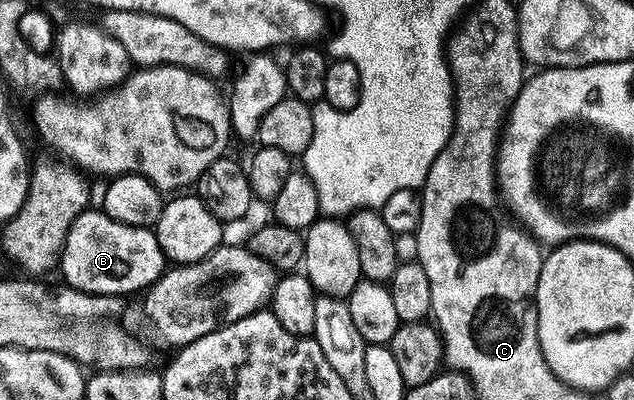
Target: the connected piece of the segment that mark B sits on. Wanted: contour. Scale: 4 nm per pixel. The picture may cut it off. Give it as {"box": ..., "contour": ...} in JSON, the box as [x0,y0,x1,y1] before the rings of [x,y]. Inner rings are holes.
{"box":[61,208,165,296],"contour":[[[88,208],[73,220],[67,233],[61,255],[63,278],[72,290],[83,290],[86,294],[105,294],[108,296],[124,296],[134,290],[146,291],[165,273],[165,259],[157,244],[154,229],[145,226],[130,226],[113,220],[102,209]]]}

